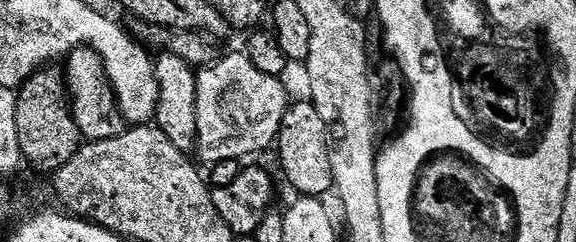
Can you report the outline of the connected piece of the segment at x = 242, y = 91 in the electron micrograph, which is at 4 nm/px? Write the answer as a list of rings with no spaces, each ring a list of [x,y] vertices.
[[[242,51],[232,56],[220,55],[215,63],[206,65],[196,75],[197,138],[195,152],[207,166],[230,160],[242,161],[243,156],[263,152],[274,145],[289,107],[287,88],[278,76],[257,70]]]

